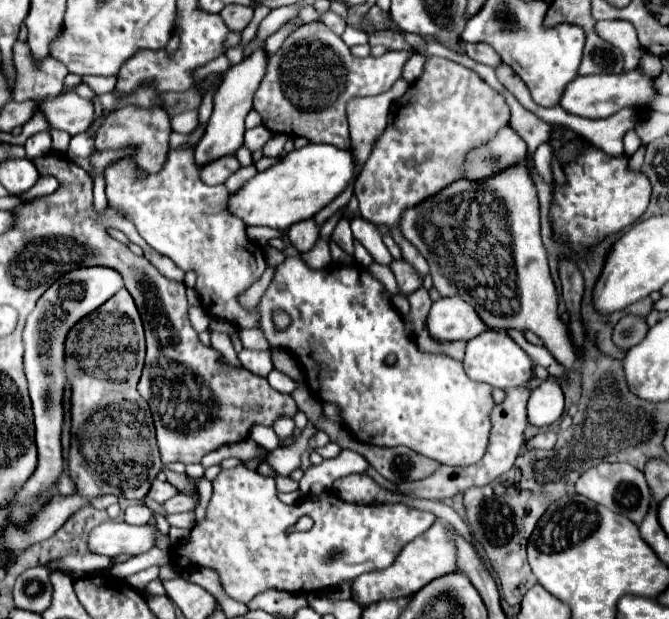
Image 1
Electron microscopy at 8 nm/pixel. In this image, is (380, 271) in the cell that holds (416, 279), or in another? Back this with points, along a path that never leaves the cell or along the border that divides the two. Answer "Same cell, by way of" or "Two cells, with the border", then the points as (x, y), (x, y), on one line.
Two cells, with the border (390, 265), (392, 272), (394, 273), (396, 282), (398, 283), (400, 290), (403, 292), (402, 296)

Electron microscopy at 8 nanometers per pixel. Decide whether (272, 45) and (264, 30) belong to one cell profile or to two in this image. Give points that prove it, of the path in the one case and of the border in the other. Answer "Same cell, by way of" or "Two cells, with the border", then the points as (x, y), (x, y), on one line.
Two cells, with the border (265, 41), (269, 36), (278, 31), (284, 23), (286, 23), (289, 19), (296, 17), (297, 15)

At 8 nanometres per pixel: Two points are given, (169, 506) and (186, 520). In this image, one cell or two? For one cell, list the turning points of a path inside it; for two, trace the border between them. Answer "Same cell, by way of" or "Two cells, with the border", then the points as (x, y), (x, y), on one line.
Two cells, with the border (167, 515), (194, 511)

